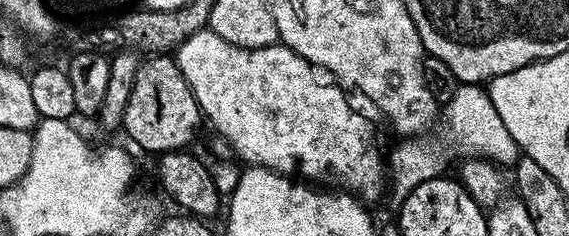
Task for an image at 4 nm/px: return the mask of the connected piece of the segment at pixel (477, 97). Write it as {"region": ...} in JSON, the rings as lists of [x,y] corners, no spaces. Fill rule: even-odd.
{"region":[[[461,83],[454,89],[456,90],[450,100],[444,104],[446,142],[442,142],[438,136],[428,134],[417,141],[419,144],[400,144],[387,155],[389,184],[386,201],[388,200],[391,209],[397,210],[401,207],[413,188],[419,187],[426,180],[441,177],[447,171],[445,168],[452,158],[452,153],[466,152],[470,154],[469,157],[491,161],[504,168],[513,167],[517,163],[520,157],[518,145],[510,137],[489,93],[477,83]]]}

